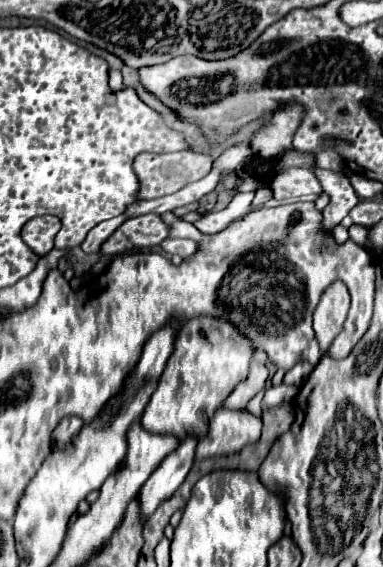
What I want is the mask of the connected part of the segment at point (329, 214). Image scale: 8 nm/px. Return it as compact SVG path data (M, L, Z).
M320 170L318 178L320 178L324 192L330 196L330 204L322 212L324 226L334 228L348 214L348 210L352 210L352 206L358 202L358 196L356 196L354 188L350 186L348 176L342 176L342 174L336 174L330 170Z

